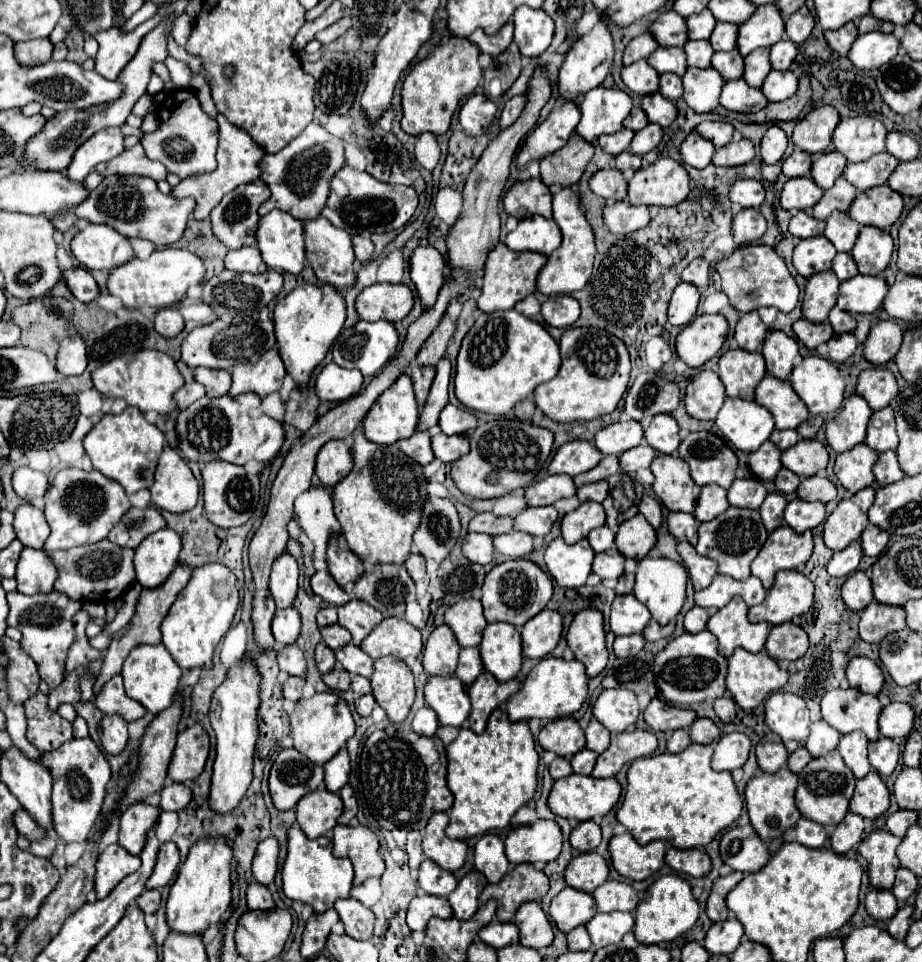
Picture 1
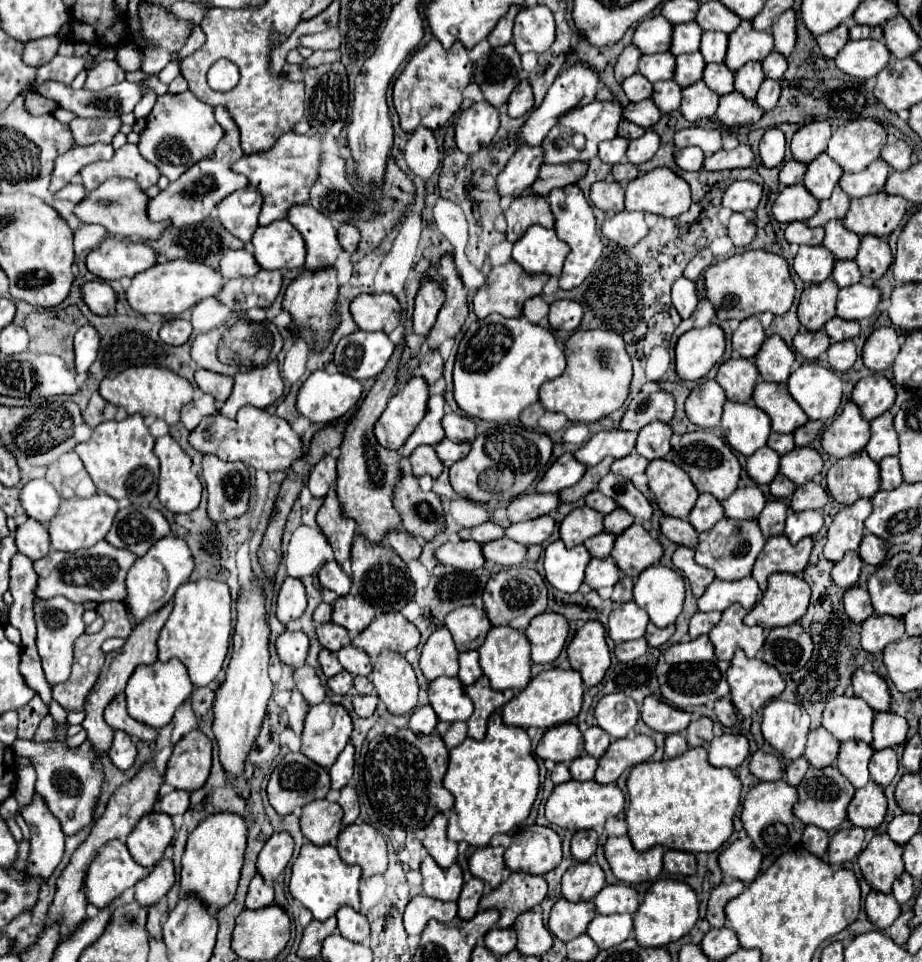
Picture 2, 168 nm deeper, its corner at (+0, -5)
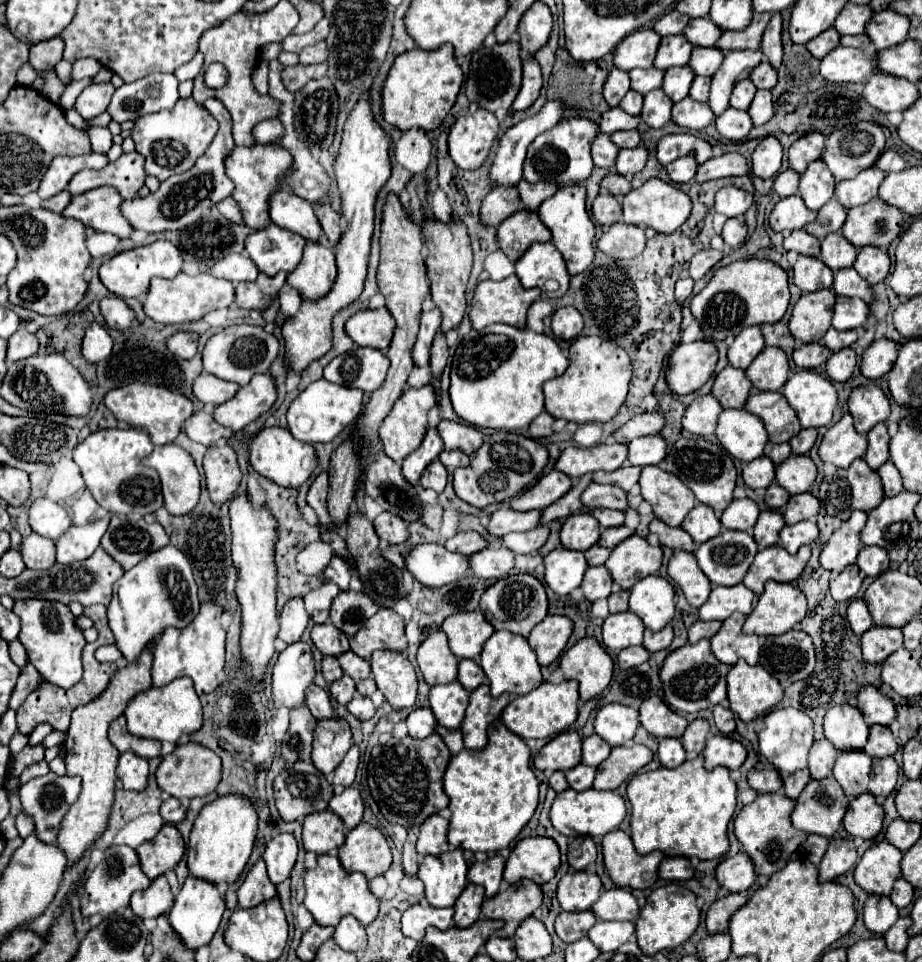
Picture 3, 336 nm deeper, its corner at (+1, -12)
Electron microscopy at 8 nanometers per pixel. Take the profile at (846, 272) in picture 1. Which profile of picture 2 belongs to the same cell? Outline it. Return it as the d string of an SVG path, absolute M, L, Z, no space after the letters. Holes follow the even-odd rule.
M836 261L832 279L838 283L838 287L850 287L860 281L860 269L856 261Z

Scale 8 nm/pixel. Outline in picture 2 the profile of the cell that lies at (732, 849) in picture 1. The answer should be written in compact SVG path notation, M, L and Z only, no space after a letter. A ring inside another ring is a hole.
M744 837L744 839L736 839L732 845L728 845L720 853L718 863L726 877L740 879L748 885L760 875L762 855L754 849L752 841L748 841L748 837Z

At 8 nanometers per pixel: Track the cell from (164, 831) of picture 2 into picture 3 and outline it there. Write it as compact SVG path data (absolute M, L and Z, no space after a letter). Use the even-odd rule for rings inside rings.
M165 824L153 840L143 842L135 848L141 868L149 880L165 874L167 870L173 870L181 860L183 850L183 838L171 824Z

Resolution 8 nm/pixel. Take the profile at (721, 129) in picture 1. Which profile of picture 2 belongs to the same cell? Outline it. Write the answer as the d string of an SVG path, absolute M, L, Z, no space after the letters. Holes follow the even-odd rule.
M688 127L688 129L680 129L674 135L674 147L682 149L682 147L700 147L706 155L716 153L718 149L722 149L722 135L718 129L704 129L704 127Z

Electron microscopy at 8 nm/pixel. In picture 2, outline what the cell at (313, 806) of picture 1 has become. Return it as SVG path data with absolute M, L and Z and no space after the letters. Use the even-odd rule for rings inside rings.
M320 799L304 805L300 817L302 833L314 845L328 845L342 829L342 809L338 803Z

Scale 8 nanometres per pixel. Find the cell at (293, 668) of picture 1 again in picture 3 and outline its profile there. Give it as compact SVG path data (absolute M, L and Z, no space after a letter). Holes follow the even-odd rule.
M311 686L307 688L307 696L305 696L305 704L311 710L311 714L321 720L321 718L331 718L333 716L333 708L331 708L331 698L329 694L319 688L319 686Z

